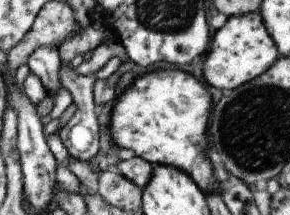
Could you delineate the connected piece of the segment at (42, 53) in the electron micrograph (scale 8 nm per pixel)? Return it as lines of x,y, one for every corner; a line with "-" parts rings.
41,46
31,53
27,61
31,73
41,79
49,93
64,87
61,57
59,57
57,47

